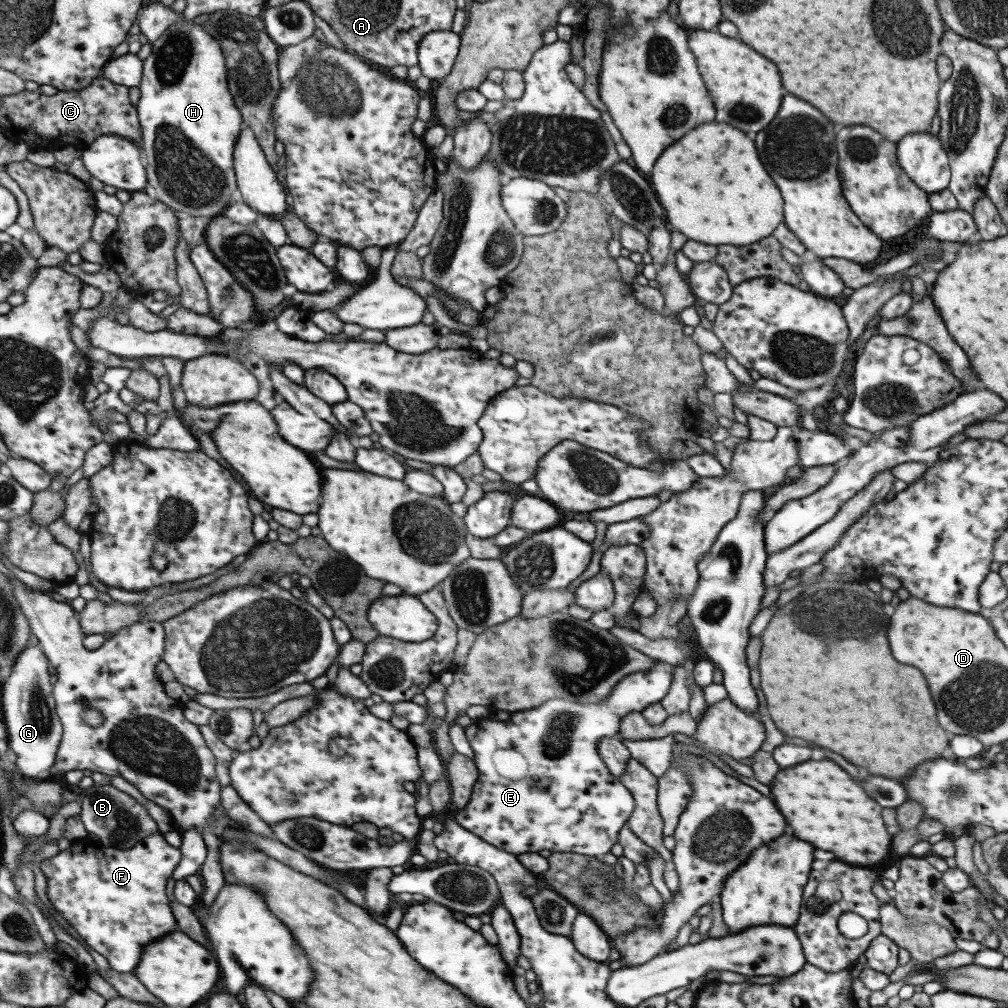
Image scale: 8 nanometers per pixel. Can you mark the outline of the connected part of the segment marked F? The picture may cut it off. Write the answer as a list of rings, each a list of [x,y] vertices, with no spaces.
[[[160,832],[146,836],[127,850],[104,847],[83,837],[55,856],[41,861],[38,869],[45,876],[45,894],[53,910],[75,930],[89,948],[107,960],[111,970],[131,973],[137,966],[145,942],[167,934],[167,930],[175,930],[175,920],[165,897],[165,884],[167,878],[172,876],[179,859],[180,850],[169,846]]]

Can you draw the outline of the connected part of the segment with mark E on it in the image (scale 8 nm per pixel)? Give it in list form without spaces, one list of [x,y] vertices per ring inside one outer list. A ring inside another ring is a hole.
[[[654,661],[651,669],[647,672],[635,672],[625,675],[611,690],[609,696],[597,704],[577,704],[576,702],[567,702],[552,698],[537,707],[529,710],[521,710],[510,713],[509,719],[505,721],[495,721],[490,718],[479,718],[473,720],[470,725],[464,728],[464,735],[473,752],[473,762],[477,769],[477,780],[473,783],[469,801],[463,809],[459,809],[454,815],[454,821],[469,830],[471,834],[477,835],[481,840],[493,844],[495,848],[504,850],[509,854],[519,855],[527,852],[539,852],[539,850],[549,850],[553,852],[571,852],[591,857],[600,857],[607,854],[612,844],[615,844],[619,829],[626,824],[631,811],[633,810],[634,801],[631,793],[620,782],[618,777],[613,776],[603,761],[597,754],[596,744],[601,737],[617,737],[618,724],[621,717],[627,713],[640,713],[642,708],[648,704],[659,703],[666,695],[672,674],[667,670],[667,664]]]

